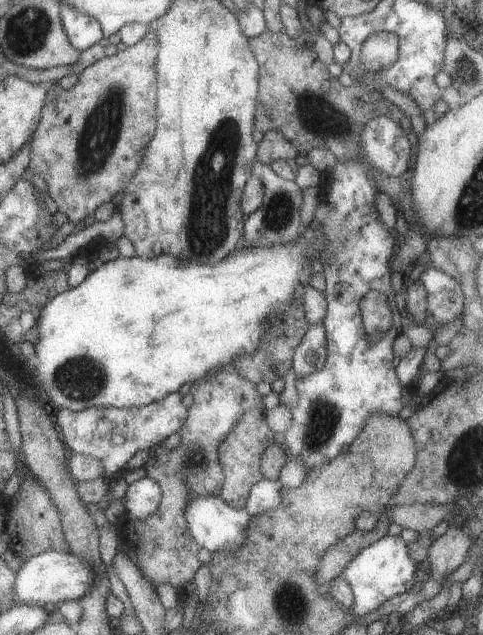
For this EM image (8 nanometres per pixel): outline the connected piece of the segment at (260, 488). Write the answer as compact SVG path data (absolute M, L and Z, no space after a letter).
M262 479L251 490L246 510L251 517L275 511L282 502L284 485L280 480Z

